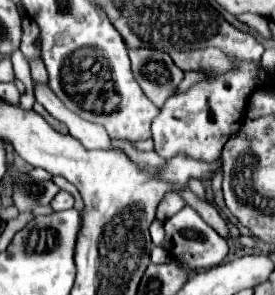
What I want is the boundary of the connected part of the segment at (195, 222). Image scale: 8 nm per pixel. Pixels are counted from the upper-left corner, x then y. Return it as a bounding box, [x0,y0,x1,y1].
[164,206,228,270]

